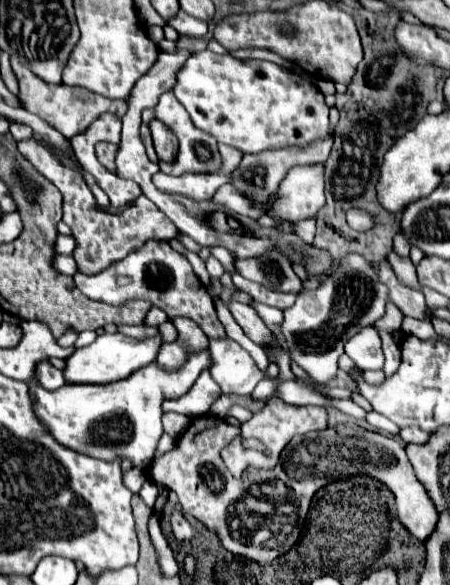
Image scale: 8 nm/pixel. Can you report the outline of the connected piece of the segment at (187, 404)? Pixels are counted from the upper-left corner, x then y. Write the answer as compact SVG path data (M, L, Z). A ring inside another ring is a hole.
M204 370L195 382L195 386L181 398L173 402L163 402L165 412L179 412L189 418L193 416L203 416L211 410L211 404L221 396L219 384L211 378L209 370Z

